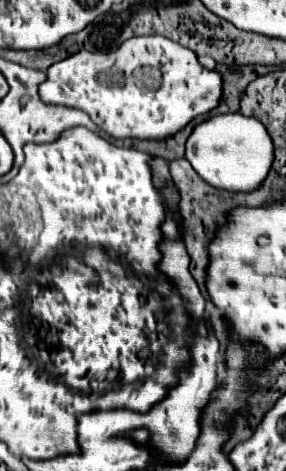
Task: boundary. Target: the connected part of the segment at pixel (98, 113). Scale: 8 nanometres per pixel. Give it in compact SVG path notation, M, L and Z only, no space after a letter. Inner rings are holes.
M139 36L129 38L129 42L123 42L115 52L77 52L47 70L47 80L39 86L39 96L45 104L57 104L67 108L83 110L91 116L91 120L109 136L113 138L167 138L175 132L179 132L185 124L189 124L195 116L201 116L209 110L213 110L223 92L221 76L215 70L207 70L199 64L197 56L161 36Z

